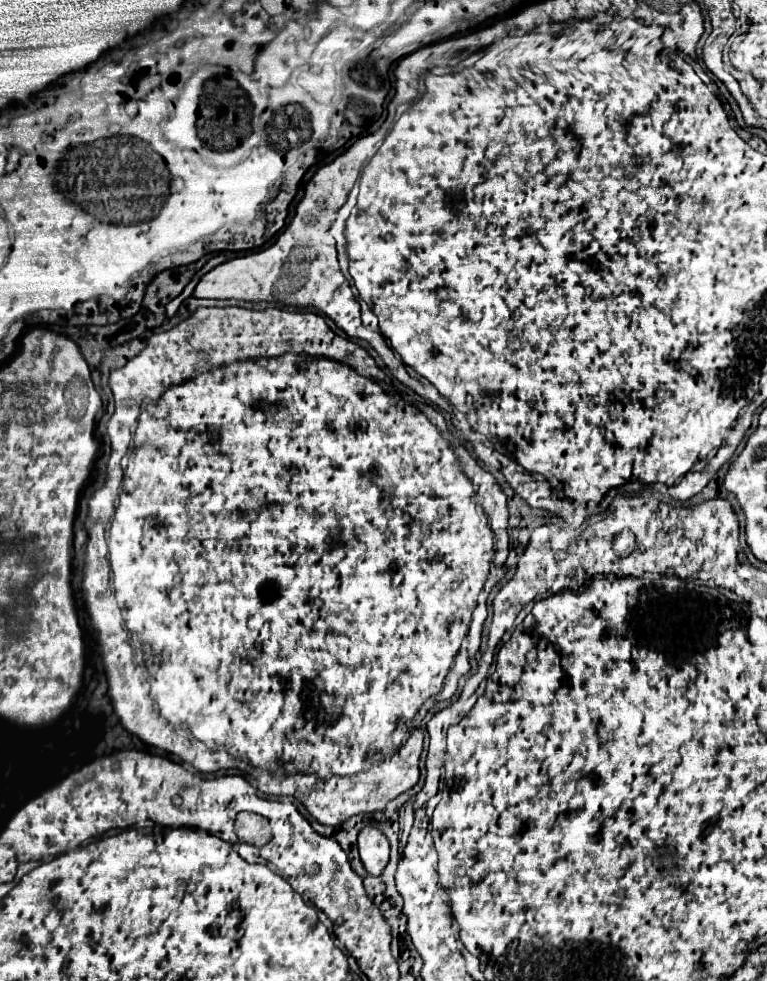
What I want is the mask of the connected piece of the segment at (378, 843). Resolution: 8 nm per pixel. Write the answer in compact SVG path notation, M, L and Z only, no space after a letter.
M365 826L359 832L359 856L365 866L365 870L371 876L383 874L387 862L389 862L389 842L383 832L379 832L373 826Z

